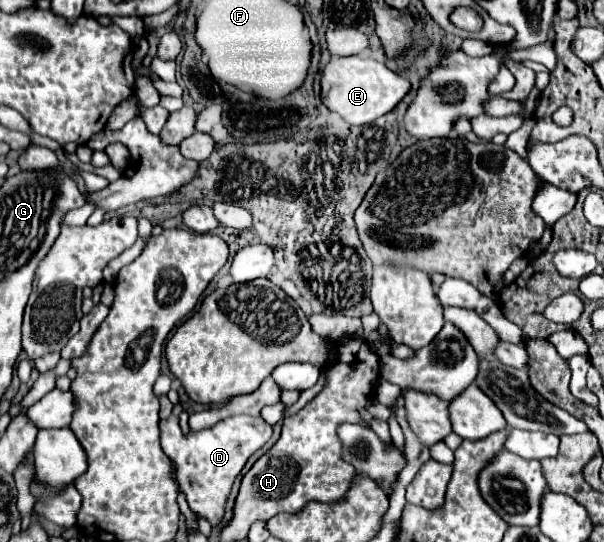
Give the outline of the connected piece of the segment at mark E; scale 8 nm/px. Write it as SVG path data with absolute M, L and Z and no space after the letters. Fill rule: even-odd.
M358 56L332 58L322 70L322 104L340 114L348 124L362 126L390 112L410 90L410 82L400 74L386 68L382 62Z

